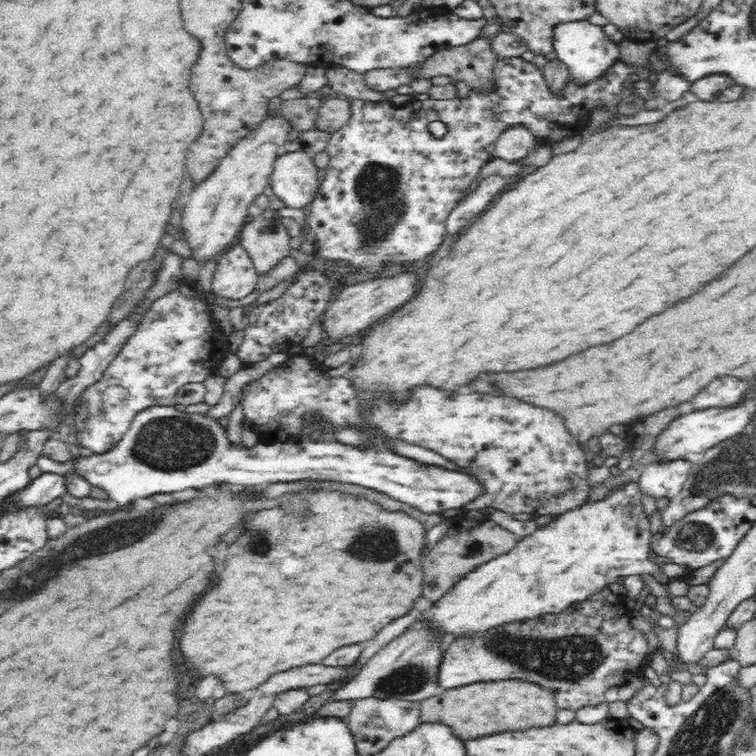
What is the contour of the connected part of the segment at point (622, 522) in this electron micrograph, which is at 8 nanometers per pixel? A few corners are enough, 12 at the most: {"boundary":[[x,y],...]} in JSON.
{"boundary":[[636,483],[586,500],[420,614],[476,638],[562,614],[650,560]]}

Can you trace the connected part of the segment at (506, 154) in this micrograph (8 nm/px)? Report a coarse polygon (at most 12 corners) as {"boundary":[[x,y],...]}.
{"boundary":[[526,123],[499,134],[494,156],[512,162],[538,141]]}

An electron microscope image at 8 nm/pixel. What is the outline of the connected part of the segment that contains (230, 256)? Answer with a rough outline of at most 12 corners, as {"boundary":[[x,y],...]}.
{"boundary":[[240,244],[216,261],[211,290],[240,302],[259,278]]}

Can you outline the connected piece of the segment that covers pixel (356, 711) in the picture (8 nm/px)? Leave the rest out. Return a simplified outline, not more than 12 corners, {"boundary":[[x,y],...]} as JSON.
{"boundary":[[366,697],[341,720],[373,755],[423,724],[419,701]]}

